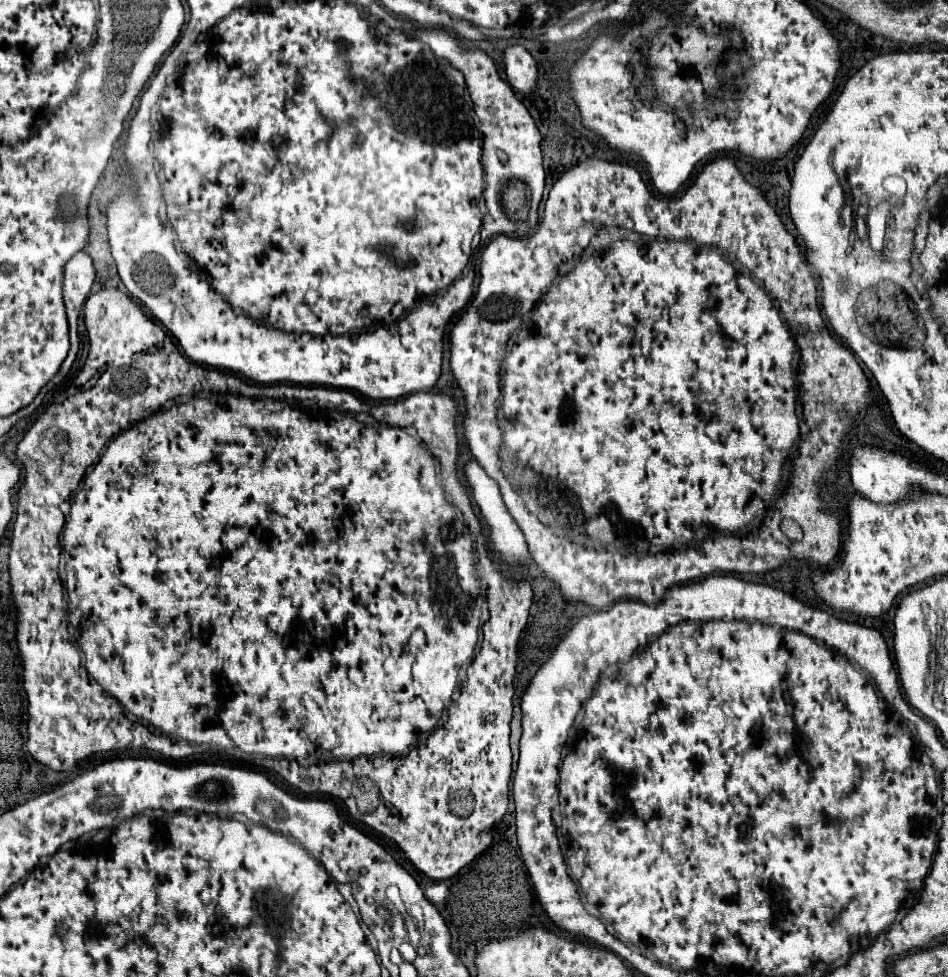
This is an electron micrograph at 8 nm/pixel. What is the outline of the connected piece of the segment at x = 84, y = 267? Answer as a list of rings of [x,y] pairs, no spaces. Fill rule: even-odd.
[[[77,252],[67,264],[63,272],[63,302],[67,308],[67,320],[69,320],[69,338],[71,338],[71,350],[69,356],[73,358],[79,348],[79,336],[77,336],[77,320],[79,312],[89,298],[91,286],[95,280],[93,262],[85,252]]]

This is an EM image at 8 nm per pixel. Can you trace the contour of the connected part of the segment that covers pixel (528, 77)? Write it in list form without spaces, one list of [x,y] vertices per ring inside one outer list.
[[[515,44],[505,50],[505,72],[515,92],[529,96],[535,90],[537,78],[539,78],[537,64],[523,46]]]

